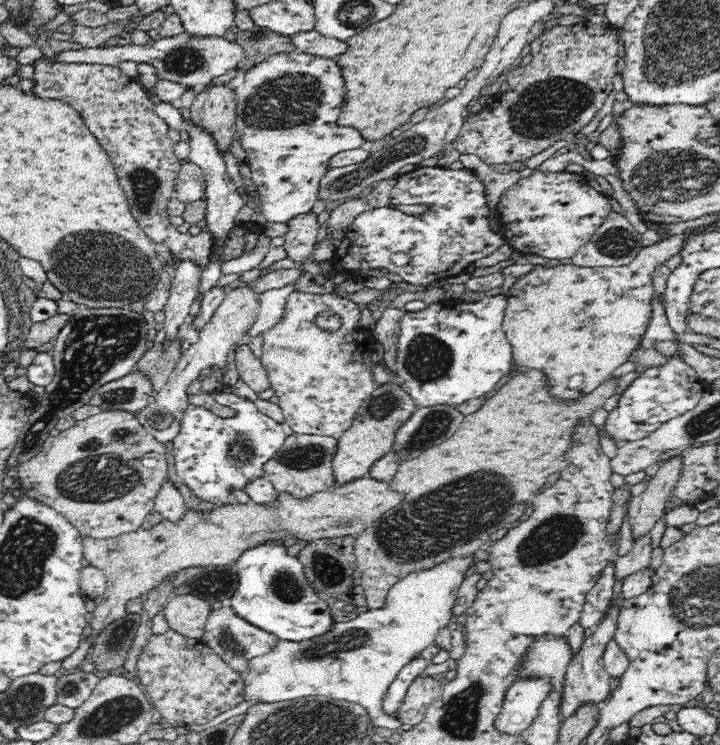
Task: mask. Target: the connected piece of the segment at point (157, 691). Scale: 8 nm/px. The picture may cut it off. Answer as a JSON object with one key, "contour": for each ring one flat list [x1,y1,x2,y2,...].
{"contour":[[172,629,148,638,134,676,139,678,142,689,148,691,148,698,167,725,206,724,244,702,242,675,232,670,201,639,188,638]]}

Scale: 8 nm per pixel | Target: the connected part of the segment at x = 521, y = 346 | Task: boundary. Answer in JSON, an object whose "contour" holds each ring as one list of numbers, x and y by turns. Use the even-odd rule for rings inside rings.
{"contour":[[697,232,686,233,679,235,670,235,650,246,642,247,642,250,637,254,636,258,622,266,598,266,598,267,581,267,575,264,559,264,554,267,545,267,544,265,536,265,528,274,523,274,516,279,516,282,505,294,507,298,507,307,505,310,505,317,503,318,503,330,508,338,509,344,512,346,513,359,518,366,526,366,526,368,534,368,534,370,542,370,548,376,548,388,550,394,564,398,564,400,574,400,580,398,588,392,593,392,602,386,605,380,611,378,619,366,624,365,630,361,631,355,641,346,641,341,645,336,650,316,652,314,652,298,654,298,655,291,651,283,651,278,658,265,663,265,674,254,678,254,683,247,686,237]]}

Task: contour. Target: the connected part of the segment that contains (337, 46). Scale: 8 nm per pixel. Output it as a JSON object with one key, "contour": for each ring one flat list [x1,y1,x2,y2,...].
{"contour":[[314,29,310,32,296,32,290,37,290,42,295,46,294,53,306,53,334,59,339,54,344,54,347,49,346,41,337,38,322,36]]}

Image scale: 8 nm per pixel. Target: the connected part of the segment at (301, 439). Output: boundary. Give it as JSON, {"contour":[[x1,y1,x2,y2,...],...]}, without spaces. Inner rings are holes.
{"contour":[[318,434,289,435,283,447,274,454,264,467,265,478,278,492,289,492,296,498,308,498,312,494,332,489,335,484,332,458,337,449,337,436,320,436]]}

